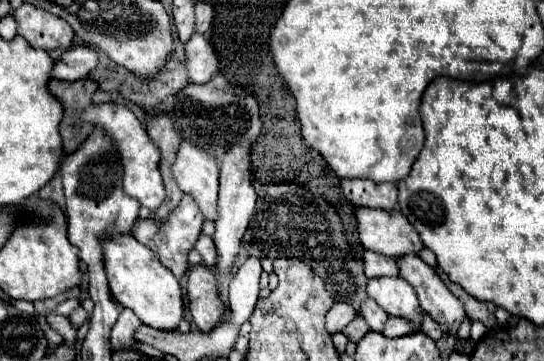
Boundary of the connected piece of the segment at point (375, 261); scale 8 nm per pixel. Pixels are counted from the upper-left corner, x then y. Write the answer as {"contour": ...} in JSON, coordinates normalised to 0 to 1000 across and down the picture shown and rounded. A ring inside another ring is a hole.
{"contour":[[[671,693],[667,709],[671,726],[671,765],[675,770],[697,770],[697,765],[733,765],[733,737],[730,720],[689,704],[682,693]]]}

